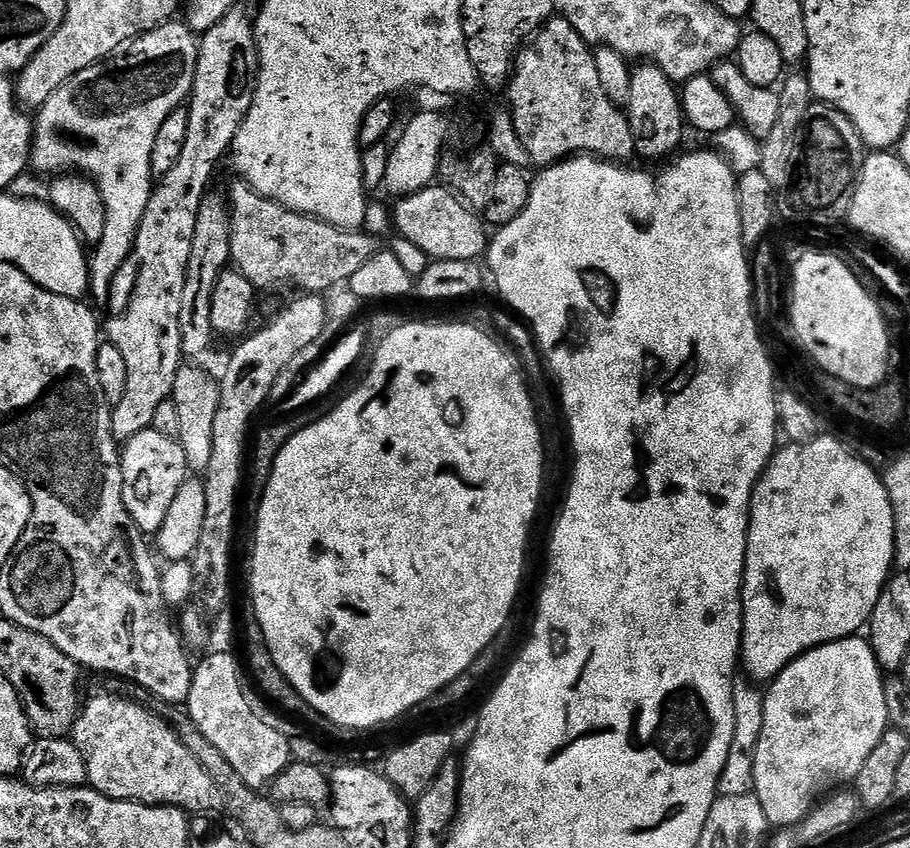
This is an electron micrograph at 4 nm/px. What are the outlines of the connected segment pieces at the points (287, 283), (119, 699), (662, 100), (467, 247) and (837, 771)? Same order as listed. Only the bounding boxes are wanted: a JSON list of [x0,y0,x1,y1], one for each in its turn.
[[230,182,378,294],[70,692,225,814],[626,62,686,162],[394,186,490,260],[754,635,890,829]]

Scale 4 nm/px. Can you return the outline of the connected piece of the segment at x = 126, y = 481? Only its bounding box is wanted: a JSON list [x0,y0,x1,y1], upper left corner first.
[120,427,190,534]

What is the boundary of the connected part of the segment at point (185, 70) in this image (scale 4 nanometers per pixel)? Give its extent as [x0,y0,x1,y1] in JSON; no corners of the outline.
[31,22,200,301]

